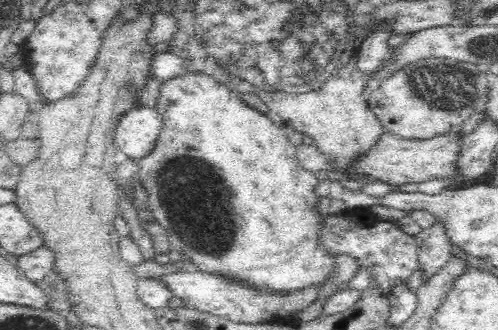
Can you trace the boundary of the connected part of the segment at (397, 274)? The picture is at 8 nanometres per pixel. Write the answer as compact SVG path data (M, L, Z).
M328 215L325 217L324 231L320 235L320 239L324 244L324 250L328 250L328 254L332 254L334 258L341 254L350 254L354 256L362 269L367 270L373 280L380 286L381 291L390 293L392 287L407 283L408 278L415 271L420 270L420 261L418 248L416 248L416 239L402 233L396 225L398 223L388 223L388 221L378 221L372 227L362 227L358 223L350 223L350 219L342 219L342 217L333 217Z

